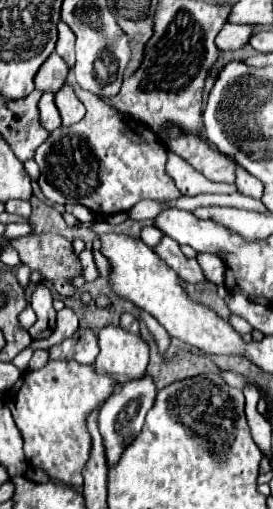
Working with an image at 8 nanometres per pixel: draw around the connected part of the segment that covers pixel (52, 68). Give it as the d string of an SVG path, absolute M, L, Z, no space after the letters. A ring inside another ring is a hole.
M51 53L49 59L41 65L41 69L35 75L35 89L57 93L65 83L67 73L69 73L67 63L57 53Z

